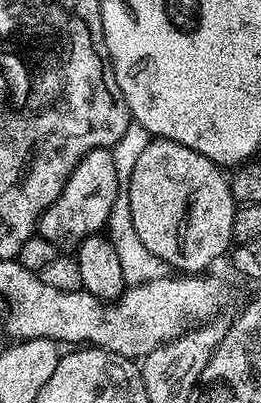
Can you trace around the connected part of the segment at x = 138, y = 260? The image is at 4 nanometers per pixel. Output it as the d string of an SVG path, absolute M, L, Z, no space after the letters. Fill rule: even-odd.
M130 122L127 133L123 133L123 137L119 137L119 141L111 148L115 157L115 177L121 186L117 190L115 205L111 209L111 217L107 224L107 238L115 245L115 253L119 253L119 265L123 268L123 277L126 284L129 285L164 279L167 275L165 262L152 255L143 245L143 241L139 241L139 233L135 233L135 225L131 225L129 188L125 186L131 177L131 169L135 169L135 161L139 161L139 153L143 153L143 149L147 149L150 138L149 131L143 129L143 125Z

